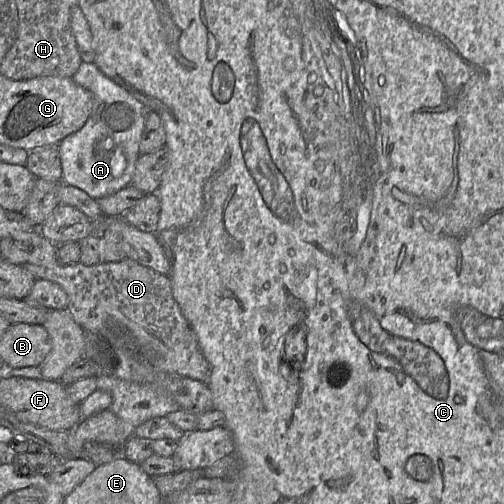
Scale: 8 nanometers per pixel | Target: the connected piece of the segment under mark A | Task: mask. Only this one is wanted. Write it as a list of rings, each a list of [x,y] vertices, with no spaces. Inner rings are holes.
[[[82,61],[71,78],[91,92],[94,106],[83,127],[59,144],[62,182],[79,188],[97,200],[130,185],[140,155],[139,142],[145,120],[151,110],[124,87],[104,75],[94,62]]]

